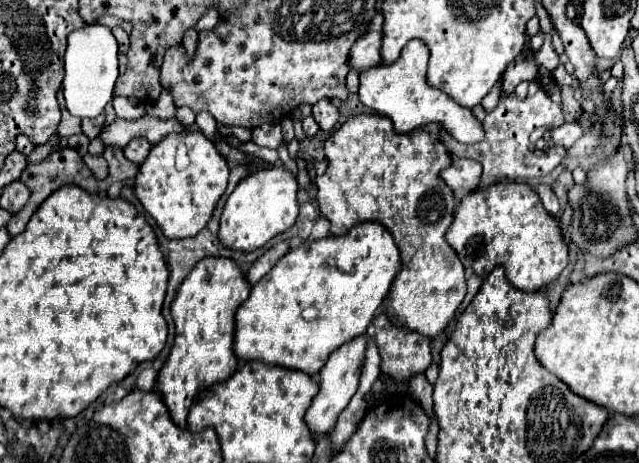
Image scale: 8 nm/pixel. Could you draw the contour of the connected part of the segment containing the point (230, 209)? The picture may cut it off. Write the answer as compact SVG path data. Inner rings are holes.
M268 167L250 173L242 179L230 193L226 207L220 217L220 243L236 251L256 251L262 249L272 237L288 231L298 217L298 183L296 177L284 167Z

